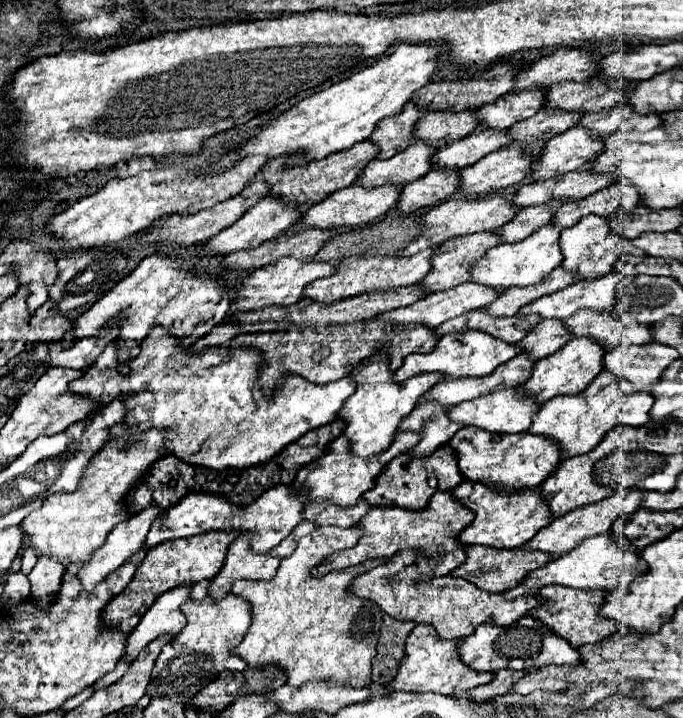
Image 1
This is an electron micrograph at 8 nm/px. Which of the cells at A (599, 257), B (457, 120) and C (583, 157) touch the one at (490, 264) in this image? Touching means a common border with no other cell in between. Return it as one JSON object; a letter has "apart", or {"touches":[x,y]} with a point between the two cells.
{"A":{"touches":[560,247]},"B":"apart","C":"apart"}

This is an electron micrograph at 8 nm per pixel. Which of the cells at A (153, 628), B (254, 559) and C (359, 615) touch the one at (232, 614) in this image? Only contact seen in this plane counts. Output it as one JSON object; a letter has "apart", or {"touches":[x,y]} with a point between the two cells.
{"A":{"touches":[183,615]},"B":{"touches":[219,598]},"C":{"touches":[246,631]}}

